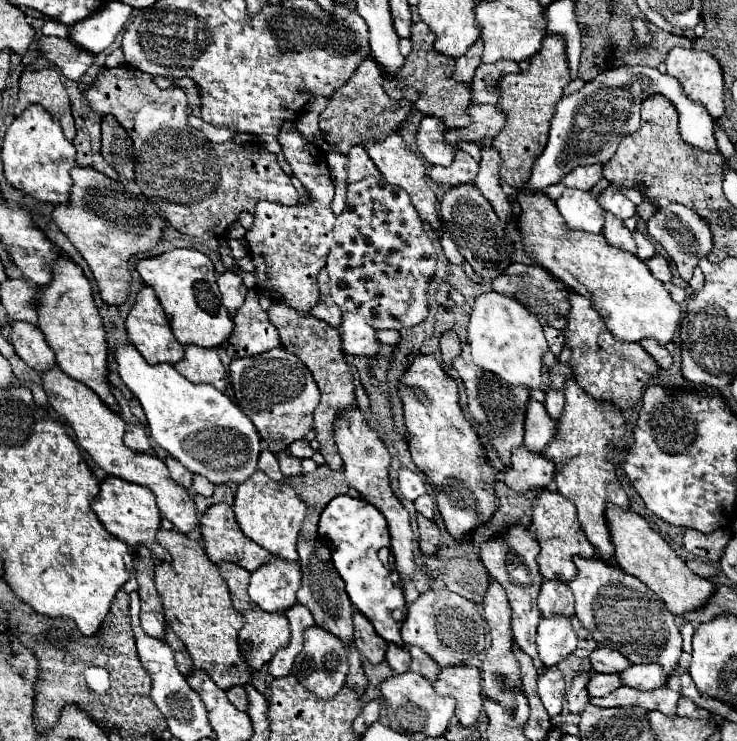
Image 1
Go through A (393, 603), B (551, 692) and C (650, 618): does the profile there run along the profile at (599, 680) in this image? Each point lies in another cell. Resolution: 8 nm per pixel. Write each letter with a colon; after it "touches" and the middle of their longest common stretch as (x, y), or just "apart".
A: apart
B: apart
C: apart

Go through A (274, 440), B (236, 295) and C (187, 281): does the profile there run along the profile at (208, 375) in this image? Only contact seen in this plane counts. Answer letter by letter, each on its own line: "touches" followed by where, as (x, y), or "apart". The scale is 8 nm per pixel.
A: touches (226, 376)
B: apart
C: touches (200, 346)

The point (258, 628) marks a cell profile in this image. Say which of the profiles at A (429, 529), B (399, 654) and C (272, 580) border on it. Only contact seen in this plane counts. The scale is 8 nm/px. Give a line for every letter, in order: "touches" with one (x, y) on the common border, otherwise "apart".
A: apart
B: apart
C: touches (257, 604)

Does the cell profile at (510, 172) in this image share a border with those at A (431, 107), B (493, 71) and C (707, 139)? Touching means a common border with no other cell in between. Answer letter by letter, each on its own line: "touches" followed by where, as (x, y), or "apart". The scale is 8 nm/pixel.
A: apart
B: touches (500, 82)
C: touches (546, 142)

